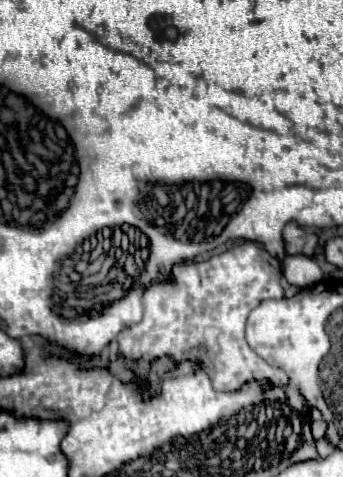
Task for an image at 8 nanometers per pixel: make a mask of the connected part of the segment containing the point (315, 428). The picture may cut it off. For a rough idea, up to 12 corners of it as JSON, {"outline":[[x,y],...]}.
{"outline":[[310,409],[312,437],[318,441],[326,433],[326,421],[318,409]]}

